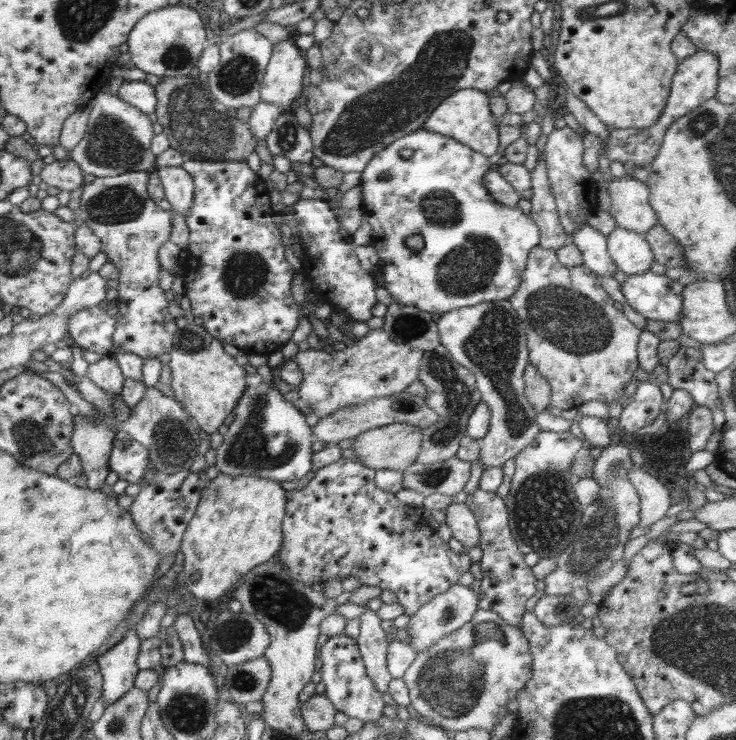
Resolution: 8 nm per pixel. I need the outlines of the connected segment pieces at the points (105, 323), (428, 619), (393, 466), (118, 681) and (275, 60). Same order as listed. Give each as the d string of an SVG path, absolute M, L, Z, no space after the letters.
M105 304L84 307L68 317L67 333L72 336L73 344L103 356L113 352L115 328L116 317L106 313Z
M456 583L446 592L423 604L418 612L411 616L408 626L406 626L410 634L408 644L418 649L418 653L426 651L436 640L440 640L443 636L462 628L464 624L470 622L478 609L478 595L472 587Z
M390 424L381 428L376 428L367 432L362 432L354 438L355 442L350 446L349 457L351 454L358 455L359 463L375 471L388 469L392 471L404 471L417 462L418 454L422 449L424 437L424 427L411 426L410 424Z
M131 628L120 642L98 656L96 663L103 677L105 706L118 702L135 687L134 680L140 670L136 662L140 646L140 636Z
M288 38L274 44L271 60L259 86L260 99L278 105L285 111L292 110L301 96L302 78L306 67L308 67L307 58L295 41L292 42L292 39Z

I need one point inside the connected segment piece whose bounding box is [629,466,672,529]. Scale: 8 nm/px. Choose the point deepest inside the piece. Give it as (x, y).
(655, 499)

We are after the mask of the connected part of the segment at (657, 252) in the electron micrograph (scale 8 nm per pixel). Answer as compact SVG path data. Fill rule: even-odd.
M656 224L654 228L644 234L646 242L652 249L654 260L666 268L680 268L685 272L688 269L688 259L682 251L682 245L662 225Z

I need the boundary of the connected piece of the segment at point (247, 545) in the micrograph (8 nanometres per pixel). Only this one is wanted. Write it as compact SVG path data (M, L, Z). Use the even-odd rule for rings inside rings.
M220 473L214 479L208 479L200 492L200 502L190 520L179 550L184 555L183 567L178 571L180 582L188 590L202 598L207 604L221 606L233 586L252 567L268 562L280 550L283 542L282 522L286 516L287 490L280 481L258 476L229 476Z

